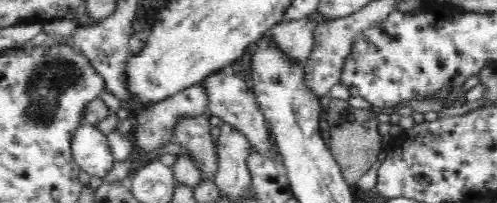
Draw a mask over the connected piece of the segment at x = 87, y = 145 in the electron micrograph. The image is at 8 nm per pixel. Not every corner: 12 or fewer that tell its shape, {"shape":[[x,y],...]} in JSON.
{"shape":[[78,124],[72,134],[76,165],[104,179],[117,162],[107,136]]}

